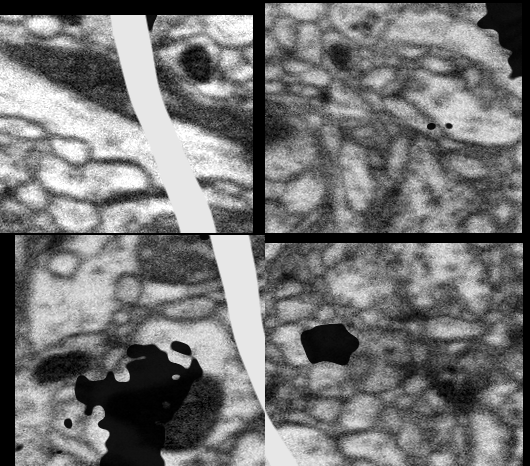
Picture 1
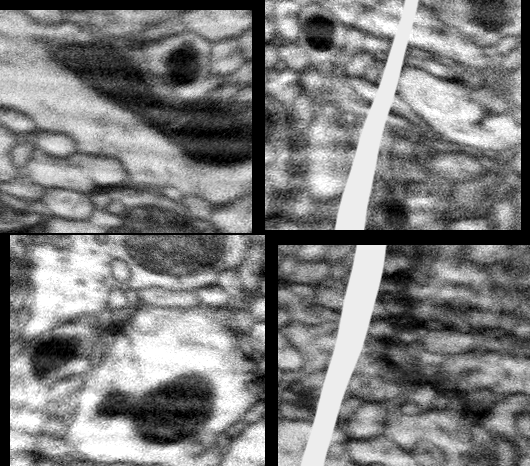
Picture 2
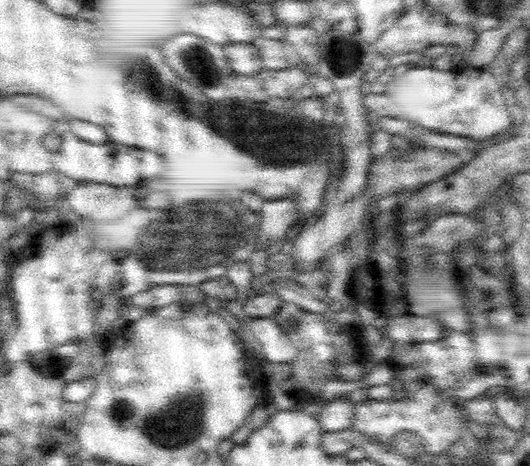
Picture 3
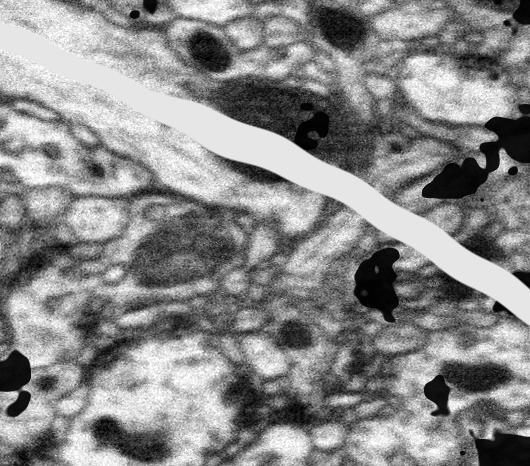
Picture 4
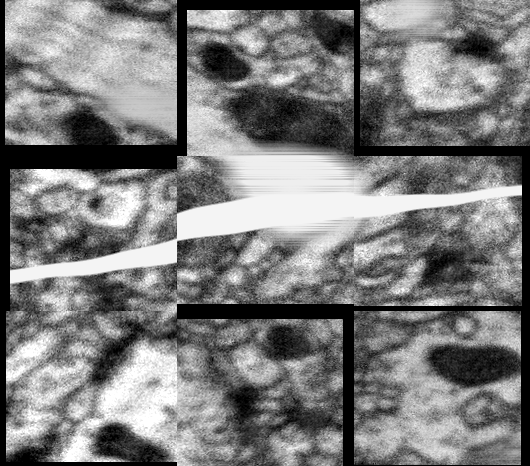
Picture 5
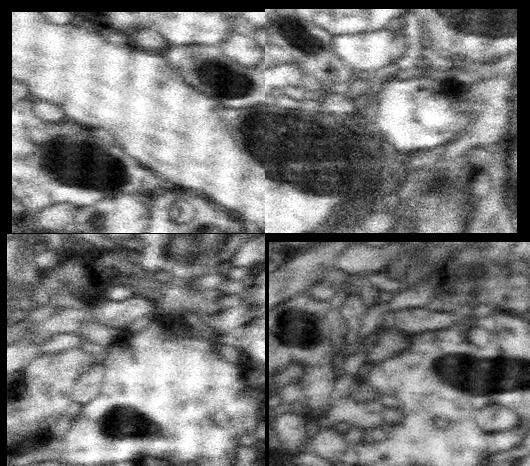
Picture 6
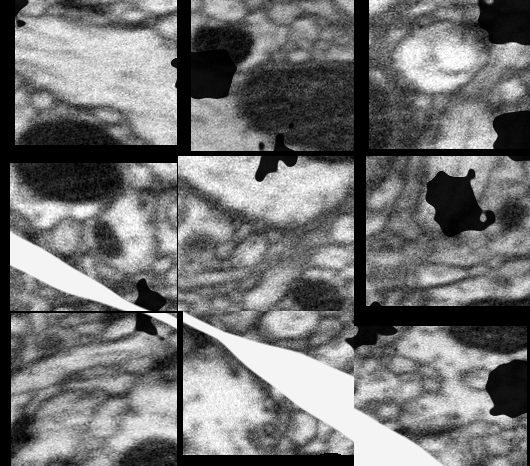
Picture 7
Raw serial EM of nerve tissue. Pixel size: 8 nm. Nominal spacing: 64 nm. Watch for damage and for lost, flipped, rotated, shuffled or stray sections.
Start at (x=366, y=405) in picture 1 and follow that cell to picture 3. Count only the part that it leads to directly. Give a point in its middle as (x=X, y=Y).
(x=336, y=417)

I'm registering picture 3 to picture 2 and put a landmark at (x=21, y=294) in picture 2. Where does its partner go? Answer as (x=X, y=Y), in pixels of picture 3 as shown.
(x=7, y=319)

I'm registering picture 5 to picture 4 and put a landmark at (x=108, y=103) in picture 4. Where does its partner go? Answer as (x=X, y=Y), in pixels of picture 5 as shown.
(x=118, y=71)

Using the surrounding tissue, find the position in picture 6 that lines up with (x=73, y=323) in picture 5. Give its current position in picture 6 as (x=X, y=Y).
(x=69, y=318)

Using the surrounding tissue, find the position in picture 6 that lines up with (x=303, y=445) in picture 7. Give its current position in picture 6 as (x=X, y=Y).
(x=282, y=447)

